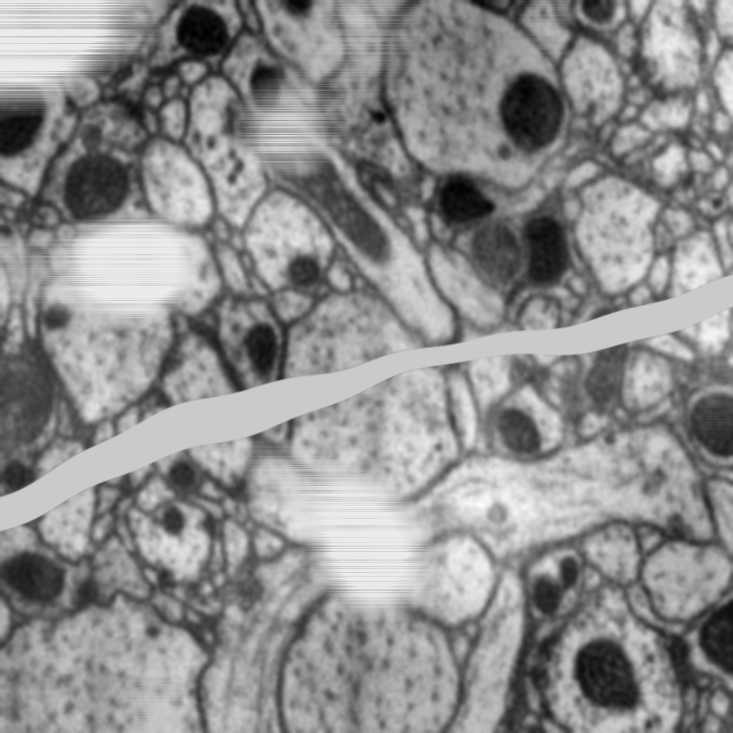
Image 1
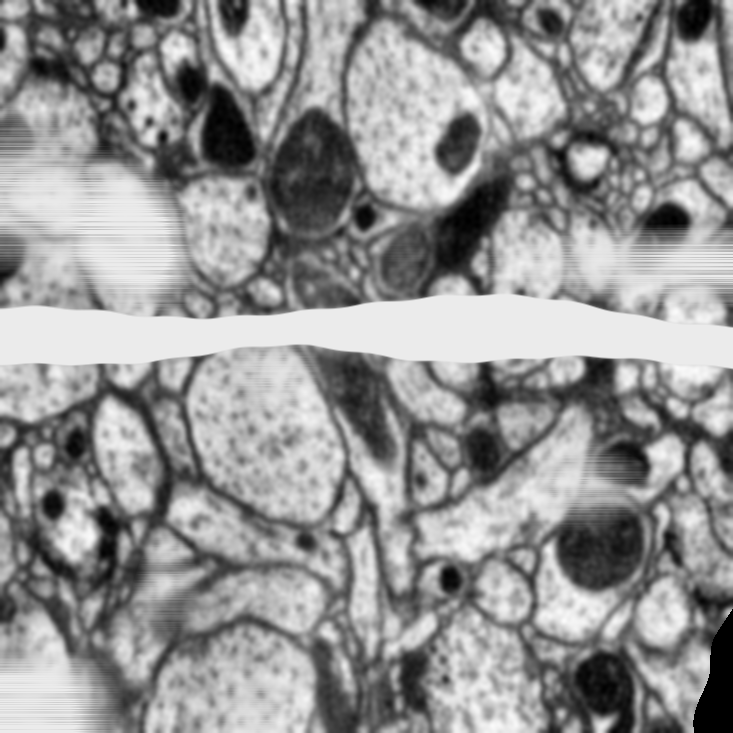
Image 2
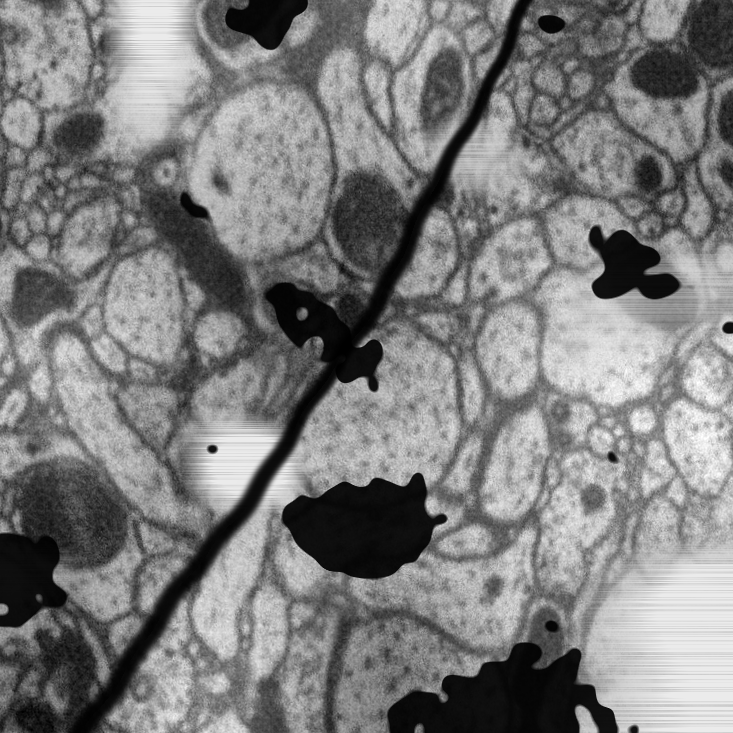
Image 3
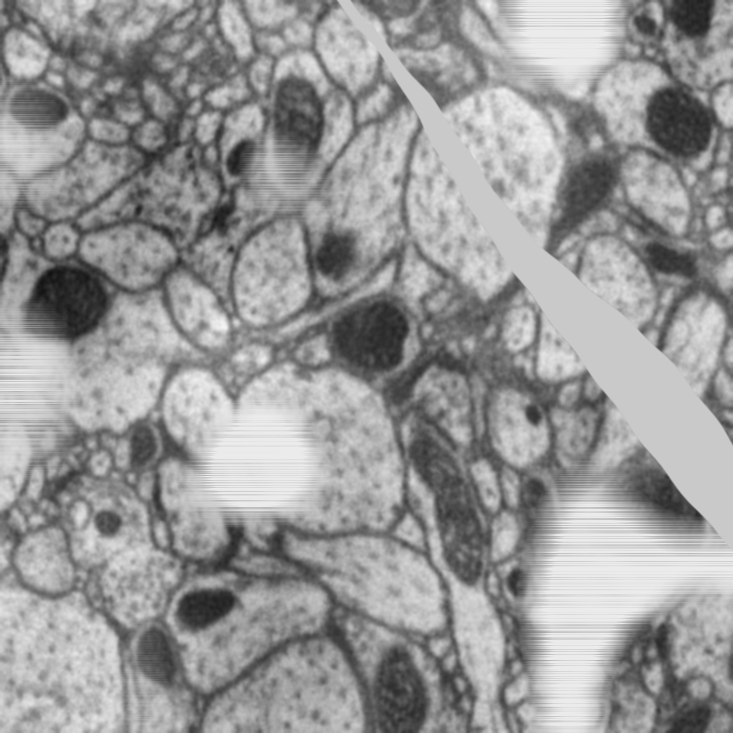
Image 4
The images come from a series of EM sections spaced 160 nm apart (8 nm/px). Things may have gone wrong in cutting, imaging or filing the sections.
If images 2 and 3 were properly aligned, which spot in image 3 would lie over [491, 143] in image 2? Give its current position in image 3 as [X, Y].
[176, 165]

